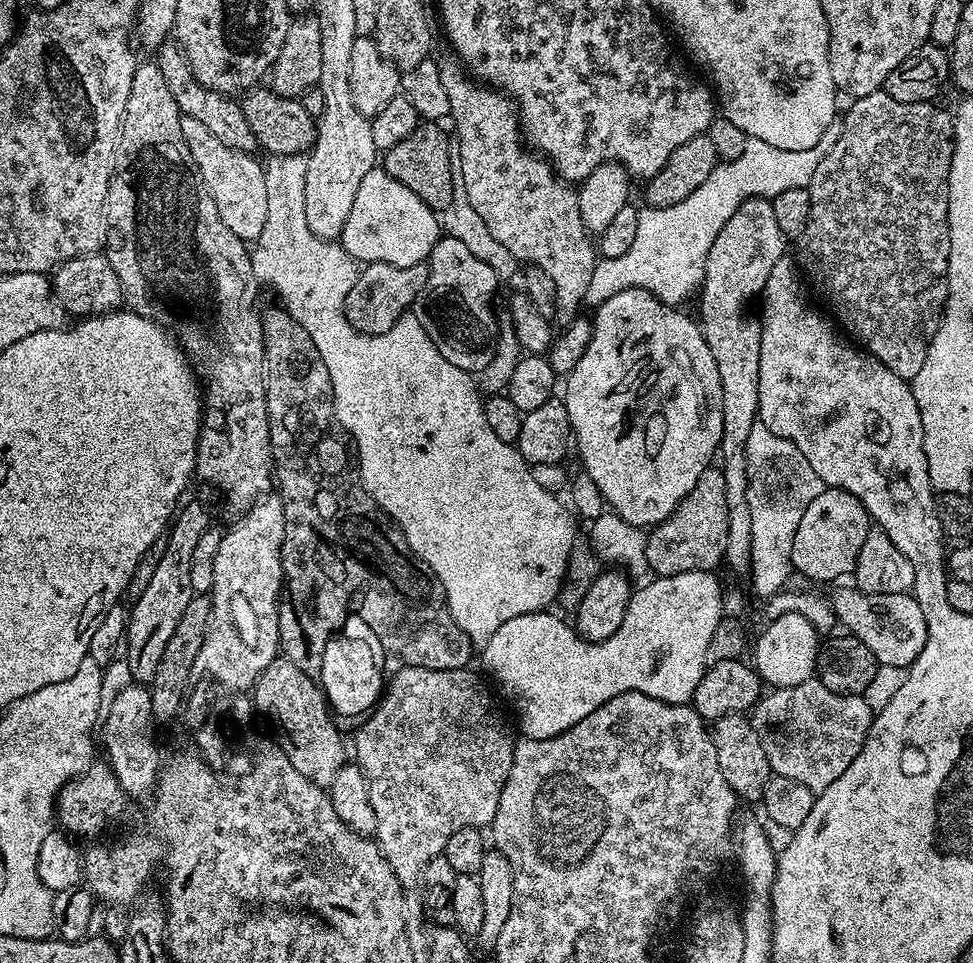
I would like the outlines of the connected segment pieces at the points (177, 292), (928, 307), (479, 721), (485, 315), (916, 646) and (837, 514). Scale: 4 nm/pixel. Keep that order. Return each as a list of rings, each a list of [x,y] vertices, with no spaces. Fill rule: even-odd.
[[[137,63],[130,82],[130,98],[126,98],[126,110],[120,123],[120,139],[116,141],[116,162],[112,165],[112,183],[108,185],[108,209],[104,211],[102,254],[110,262],[114,274],[118,274],[131,311],[165,322],[179,310],[180,303],[184,303],[184,317],[173,322],[170,332],[203,385],[195,475],[220,491],[230,511],[243,514],[274,488],[264,367],[264,321],[261,309],[256,309],[256,292],[252,289],[258,272],[252,266],[249,245],[240,240],[234,230],[226,230],[222,218],[218,218],[218,206],[214,206],[210,194],[204,190],[190,146],[186,146],[186,138],[182,138],[180,117],[179,106],[158,65]]]
[[[883,90],[857,96],[849,104],[852,105],[844,116],[844,125],[839,125],[838,128],[840,134],[838,142],[834,142],[834,146],[825,154],[822,162],[818,162],[818,170],[814,170],[814,178],[807,186],[810,194],[810,222],[806,226],[806,234],[802,234],[798,241],[800,247],[798,267],[806,277],[810,288],[812,283],[813,290],[828,303],[827,311],[834,317],[835,323],[869,356],[882,362],[882,366],[894,370],[898,378],[911,382],[918,374],[918,370],[922,370],[922,362],[926,362],[930,342],[938,330],[940,318],[944,315],[944,304],[948,300],[948,259],[950,258],[948,175],[956,141],[952,125],[953,117],[949,113],[947,116],[939,108],[939,103],[898,102],[898,98],[890,98],[890,94],[886,94]]]
[[[401,667],[396,677],[391,677],[386,691],[380,697],[378,703],[367,713],[365,724],[354,733],[356,739],[355,763],[366,774],[368,789],[370,790],[370,803],[374,806],[374,818],[378,818],[375,839],[378,841],[385,858],[390,862],[394,874],[398,878],[400,887],[405,890],[420,888],[424,867],[436,856],[444,855],[446,842],[450,842],[450,834],[454,830],[463,828],[487,829],[491,825],[494,814],[498,810],[498,798],[502,798],[502,786],[510,774],[510,766],[514,758],[516,740],[510,729],[504,725],[496,704],[492,701],[490,693],[484,689],[484,684],[468,668],[451,668],[450,670],[434,670],[433,668],[406,668]]]
[[[447,234],[436,241],[426,263],[426,286],[422,286],[415,302],[414,315],[450,366],[477,374],[489,365],[496,353],[498,312],[492,309],[492,295],[498,277],[464,243]]]
[[[849,586],[831,593],[832,614],[845,624],[847,631],[856,636],[874,654],[877,665],[908,668],[926,646],[926,618],[915,596],[902,594],[866,594],[861,588]]]
[[[825,487],[824,492],[806,506],[806,514],[802,514],[798,530],[794,530],[793,569],[808,580],[836,580],[847,572],[848,575],[855,573],[858,550],[862,550],[862,542],[866,542],[869,527],[868,512],[854,494]]]

